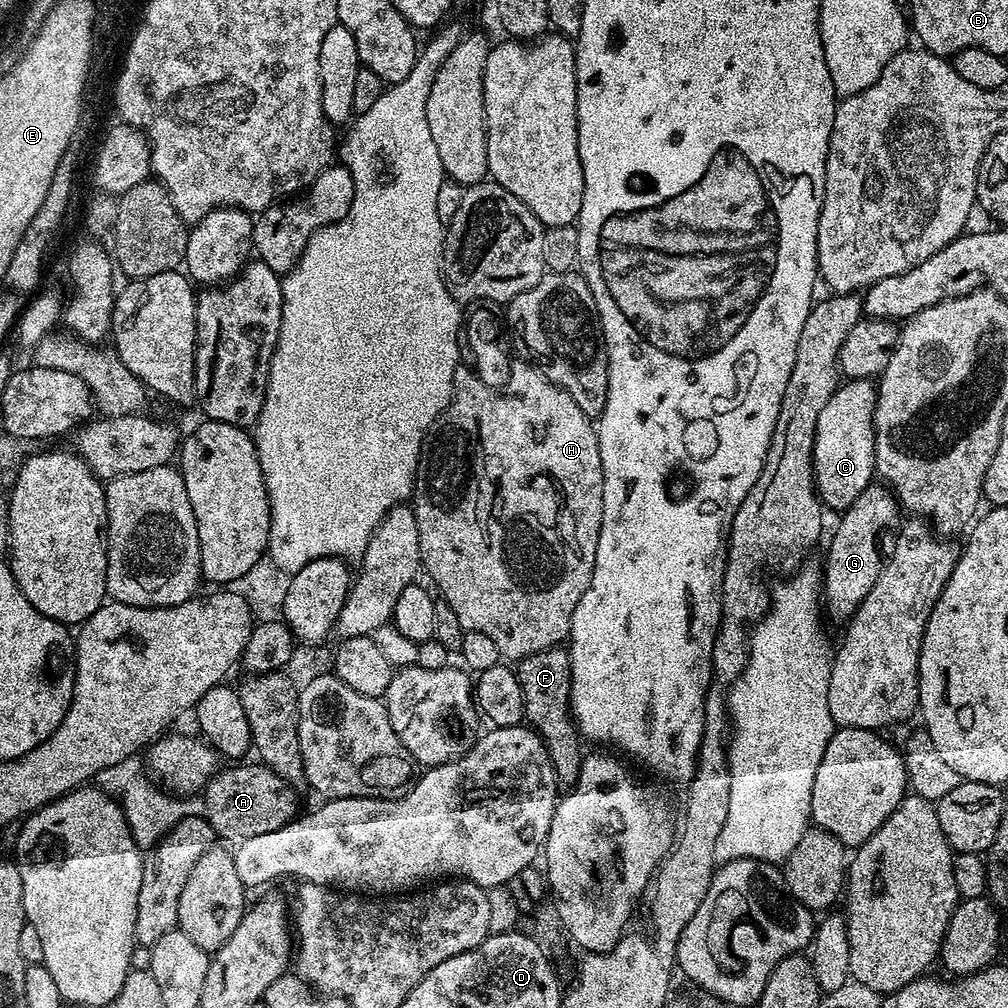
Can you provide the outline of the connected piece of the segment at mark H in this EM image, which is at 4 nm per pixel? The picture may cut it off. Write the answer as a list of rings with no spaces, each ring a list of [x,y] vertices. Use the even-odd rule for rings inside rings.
[[[461,366],[454,370],[452,401],[444,407],[444,412],[428,429],[423,444],[420,445],[420,461],[416,467],[415,495],[410,507],[416,515],[418,542],[420,543],[420,563],[423,571],[428,571],[432,579],[431,587],[438,596],[450,604],[454,618],[464,627],[465,632],[481,632],[498,646],[501,657],[508,662],[519,662],[527,656],[563,645],[572,629],[572,615],[586,588],[590,586],[594,574],[595,551],[598,550],[598,534],[602,530],[602,454],[598,450],[596,424],[578,407],[578,402],[566,394],[554,382],[544,377],[539,367],[515,369],[510,386],[490,388],[482,382],[471,367]]]

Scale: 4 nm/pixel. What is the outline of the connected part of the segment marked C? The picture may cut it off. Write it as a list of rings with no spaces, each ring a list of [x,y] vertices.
[[[871,379],[848,380],[841,383],[836,393],[822,406],[814,434],[812,476],[816,479],[816,494],[825,509],[848,508],[858,494],[873,483],[876,476],[876,455],[872,426],[876,409],[877,385]]]

